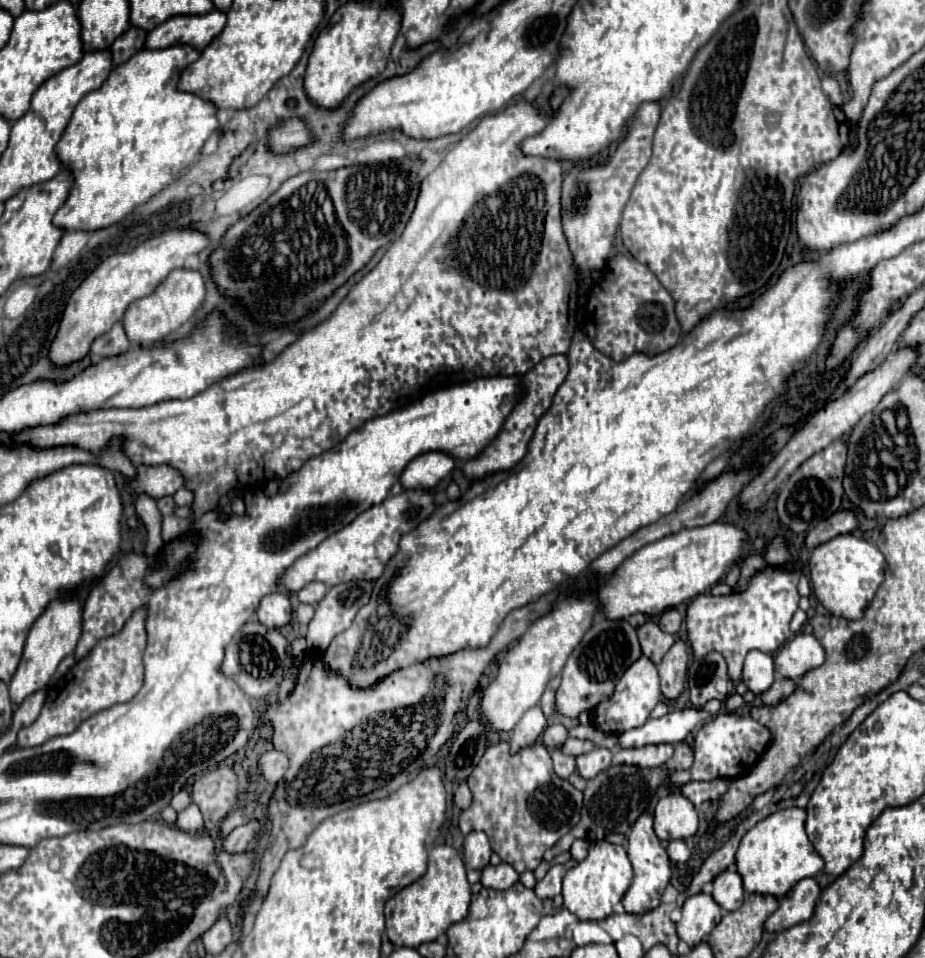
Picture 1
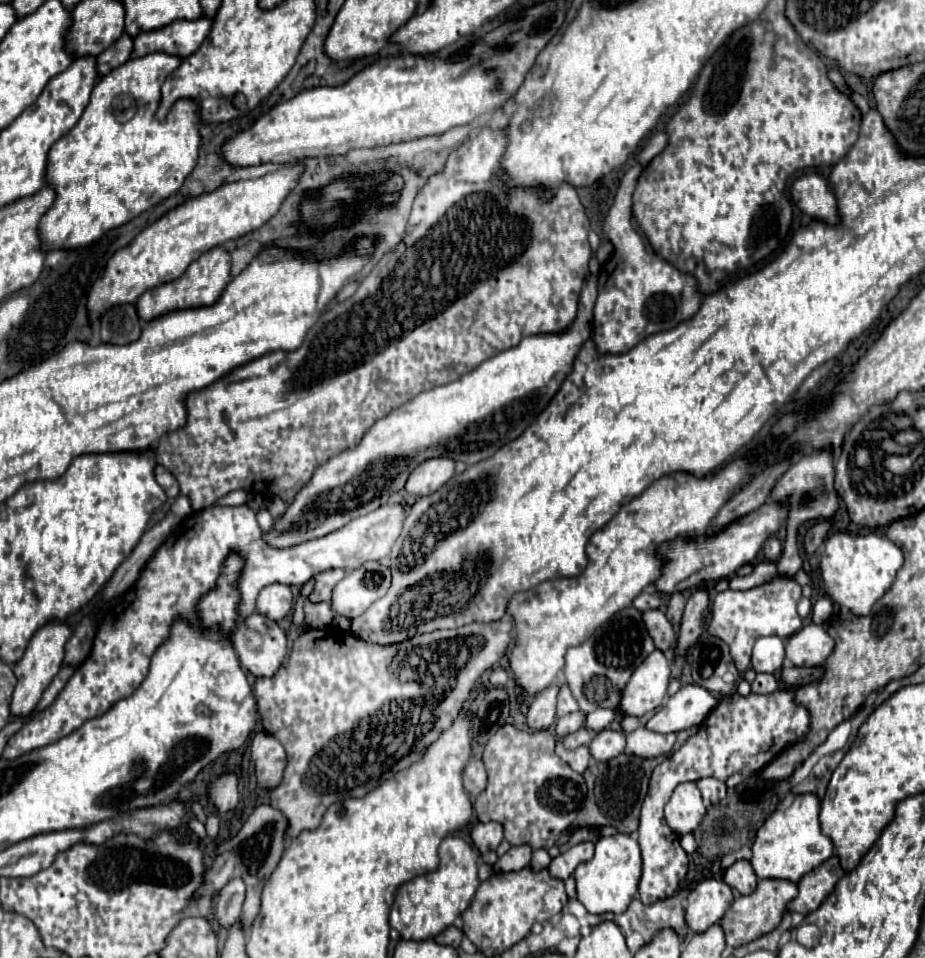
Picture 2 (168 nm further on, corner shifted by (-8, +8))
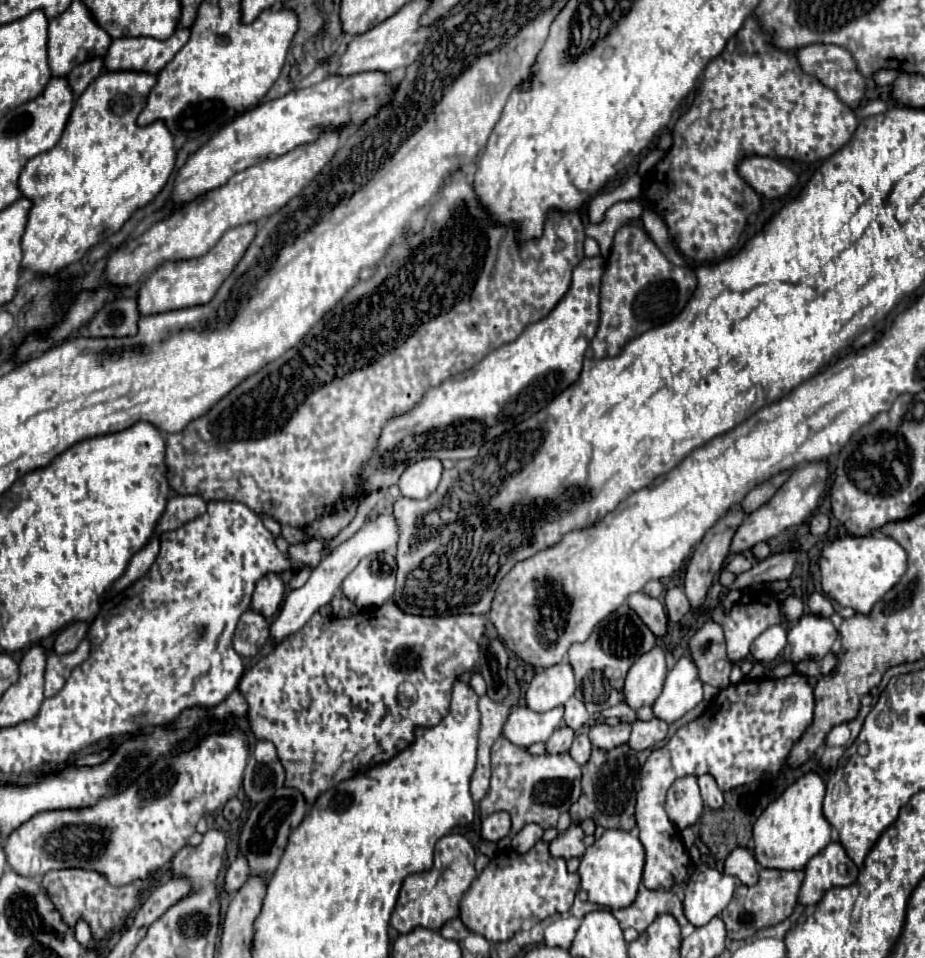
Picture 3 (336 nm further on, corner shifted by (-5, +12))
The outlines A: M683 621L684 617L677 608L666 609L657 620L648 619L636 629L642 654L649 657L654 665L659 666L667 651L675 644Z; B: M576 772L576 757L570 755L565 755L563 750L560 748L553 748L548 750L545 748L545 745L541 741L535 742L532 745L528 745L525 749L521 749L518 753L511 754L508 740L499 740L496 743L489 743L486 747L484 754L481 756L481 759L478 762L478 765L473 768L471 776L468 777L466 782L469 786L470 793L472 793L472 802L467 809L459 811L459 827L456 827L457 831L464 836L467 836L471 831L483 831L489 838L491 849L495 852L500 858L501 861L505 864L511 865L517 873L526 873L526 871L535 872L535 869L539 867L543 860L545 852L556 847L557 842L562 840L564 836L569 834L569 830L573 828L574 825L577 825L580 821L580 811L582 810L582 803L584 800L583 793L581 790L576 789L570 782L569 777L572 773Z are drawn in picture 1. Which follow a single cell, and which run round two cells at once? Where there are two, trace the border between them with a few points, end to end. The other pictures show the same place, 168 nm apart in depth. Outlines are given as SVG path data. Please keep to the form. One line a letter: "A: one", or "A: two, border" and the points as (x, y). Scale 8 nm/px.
A: two, border (657, 620), (658, 625), (665, 632), (675, 636)
B: two, border (550, 750), (553, 770), (559, 776), (568, 780)

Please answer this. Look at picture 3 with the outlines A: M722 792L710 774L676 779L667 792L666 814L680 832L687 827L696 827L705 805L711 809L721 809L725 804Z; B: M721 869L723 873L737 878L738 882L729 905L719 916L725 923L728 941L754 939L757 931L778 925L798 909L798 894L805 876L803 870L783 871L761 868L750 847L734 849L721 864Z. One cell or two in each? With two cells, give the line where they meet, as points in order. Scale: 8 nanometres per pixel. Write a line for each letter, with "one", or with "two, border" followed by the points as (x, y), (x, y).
A: two, border (697, 778), (698, 789), (704, 805)
B: two, border (760, 867), (758, 869), (758, 879), (753, 884), (738, 884)

